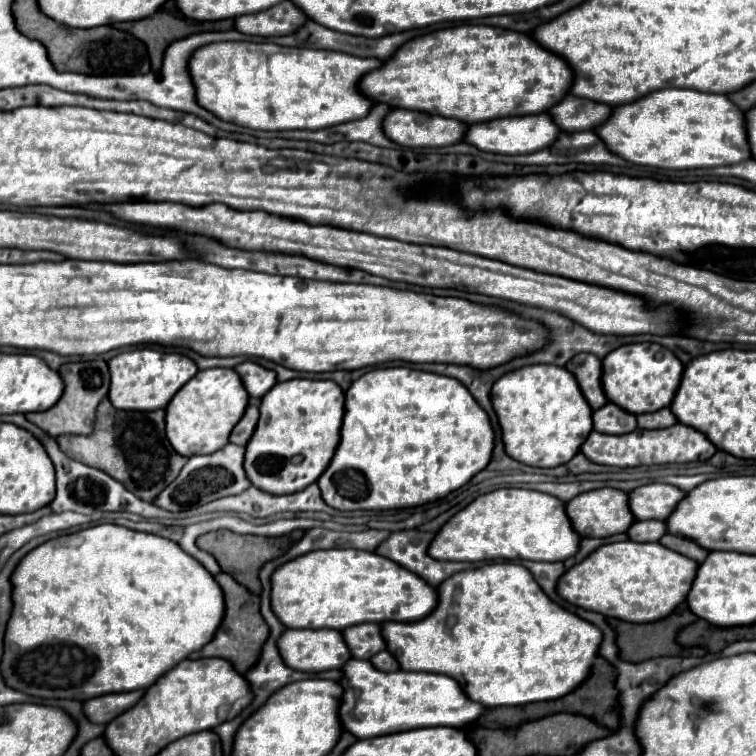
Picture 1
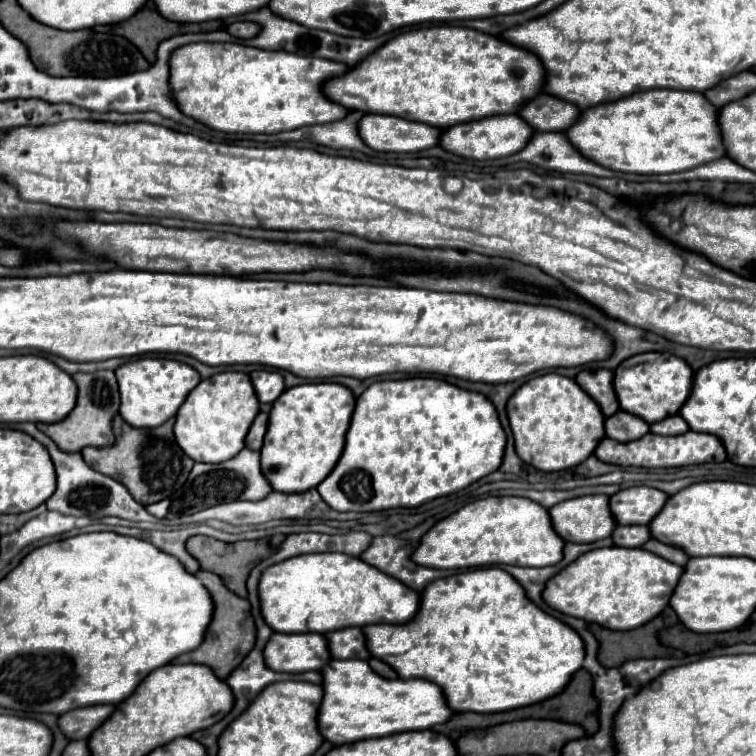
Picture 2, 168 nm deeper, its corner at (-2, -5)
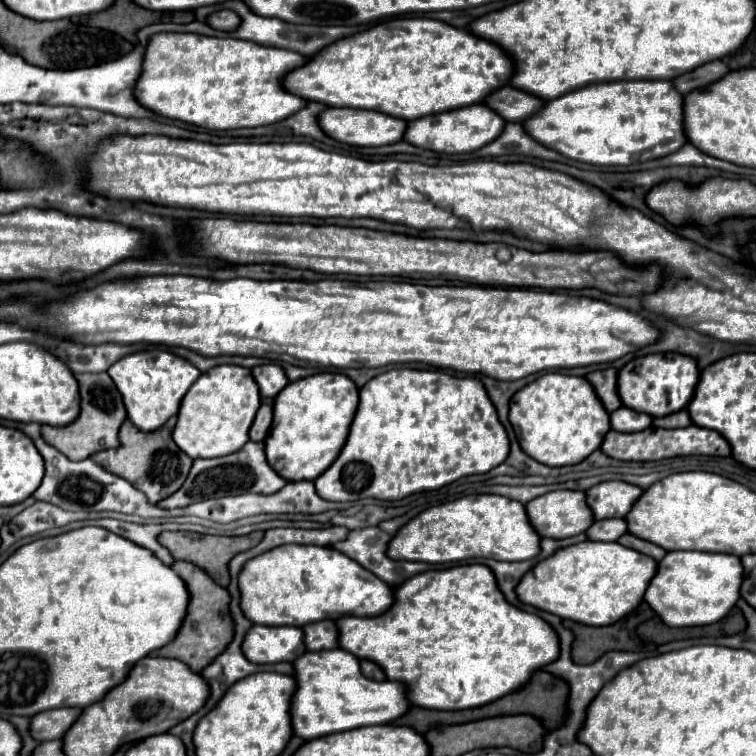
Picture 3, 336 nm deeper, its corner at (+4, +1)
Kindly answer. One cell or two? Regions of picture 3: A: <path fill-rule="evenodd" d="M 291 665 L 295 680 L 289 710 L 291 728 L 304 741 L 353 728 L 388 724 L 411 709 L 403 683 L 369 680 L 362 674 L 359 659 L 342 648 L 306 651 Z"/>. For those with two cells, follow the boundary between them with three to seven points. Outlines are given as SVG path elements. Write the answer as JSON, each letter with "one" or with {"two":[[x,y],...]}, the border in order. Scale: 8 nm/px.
{"A":"one"}

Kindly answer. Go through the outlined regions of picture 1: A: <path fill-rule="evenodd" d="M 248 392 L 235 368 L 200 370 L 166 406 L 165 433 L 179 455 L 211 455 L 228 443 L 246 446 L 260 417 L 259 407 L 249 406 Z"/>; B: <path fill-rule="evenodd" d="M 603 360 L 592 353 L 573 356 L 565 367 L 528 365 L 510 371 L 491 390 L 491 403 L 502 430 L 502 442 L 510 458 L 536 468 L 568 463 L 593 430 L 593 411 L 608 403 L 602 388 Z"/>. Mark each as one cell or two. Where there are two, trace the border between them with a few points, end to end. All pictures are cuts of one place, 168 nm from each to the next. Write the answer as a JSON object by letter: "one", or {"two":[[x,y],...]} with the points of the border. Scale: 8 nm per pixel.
{"A":{"two":[[248,405],[232,428],[228,436],[229,442]]},"B":{"two":[[565,367],[575,379],[581,393],[593,410]]}}

